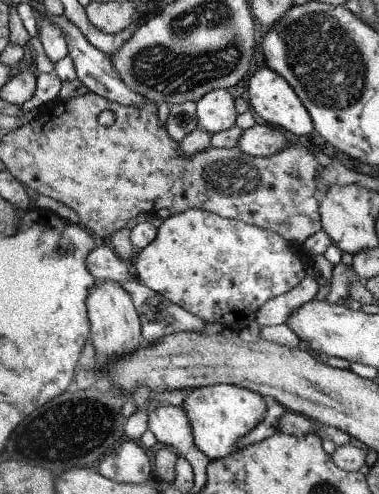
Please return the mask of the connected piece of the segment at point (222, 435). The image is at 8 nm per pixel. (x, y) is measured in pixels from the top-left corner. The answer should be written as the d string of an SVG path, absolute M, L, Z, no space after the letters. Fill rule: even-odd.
M213 384L190 391L181 407L189 418L194 444L210 460L216 460L237 449L237 440L257 427L267 406L266 398L260 393L235 384Z

